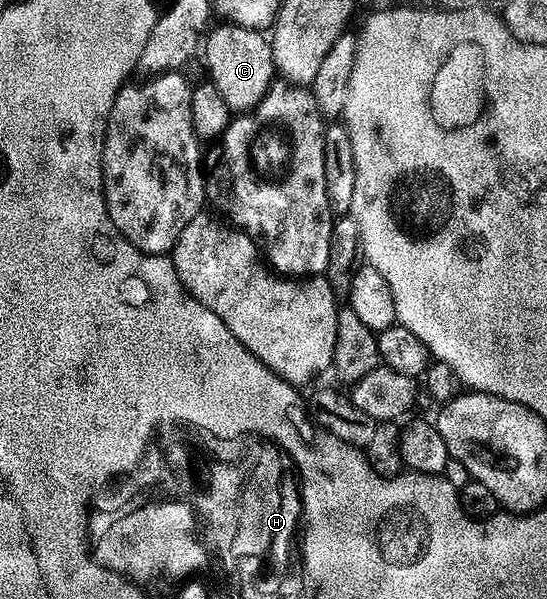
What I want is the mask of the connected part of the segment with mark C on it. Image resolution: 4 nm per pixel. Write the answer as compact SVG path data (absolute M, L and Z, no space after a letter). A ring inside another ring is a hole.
M220 22L212 26L205 36L201 47L201 59L207 62L206 78L217 85L225 105L229 105L232 113L251 111L265 97L277 72L271 40L262 30L254 27L242 27L236 23Z

